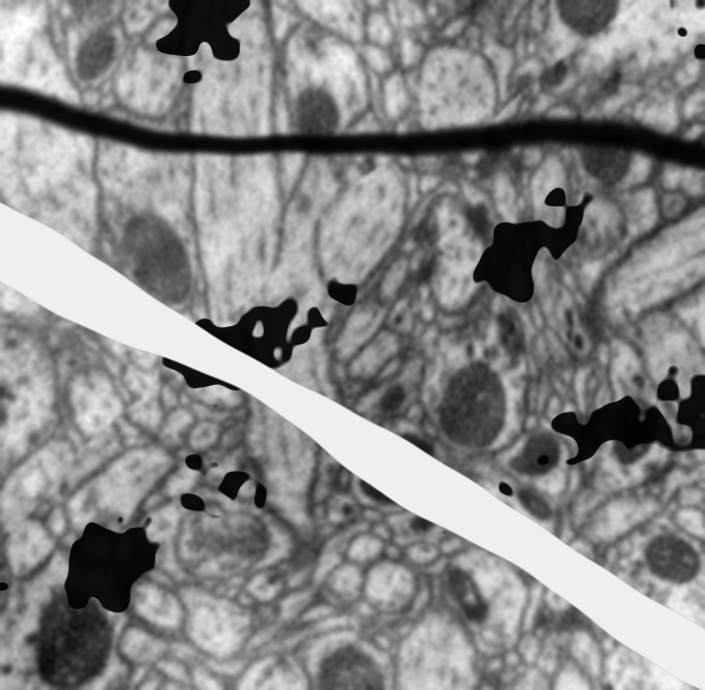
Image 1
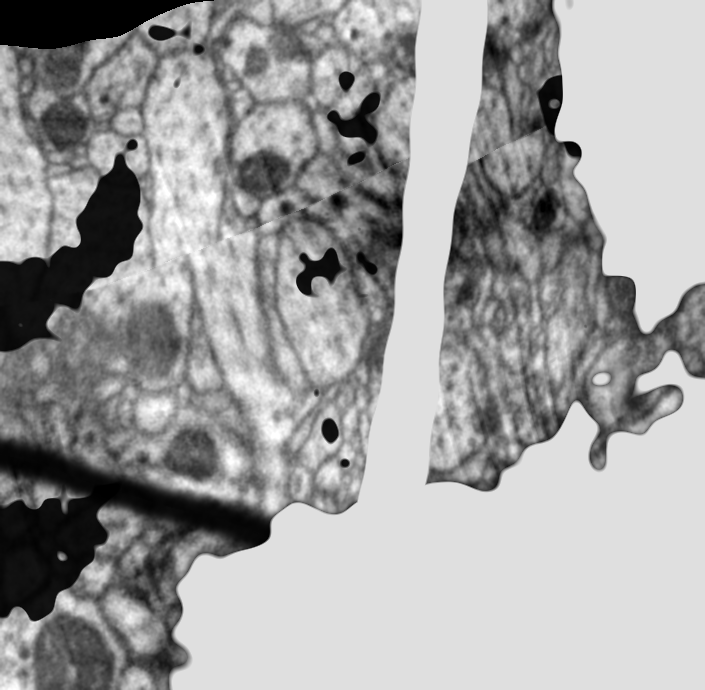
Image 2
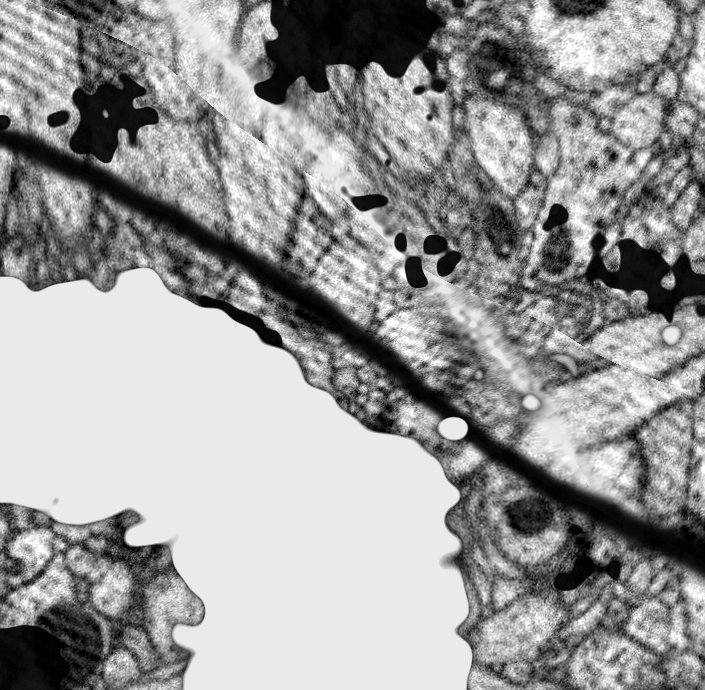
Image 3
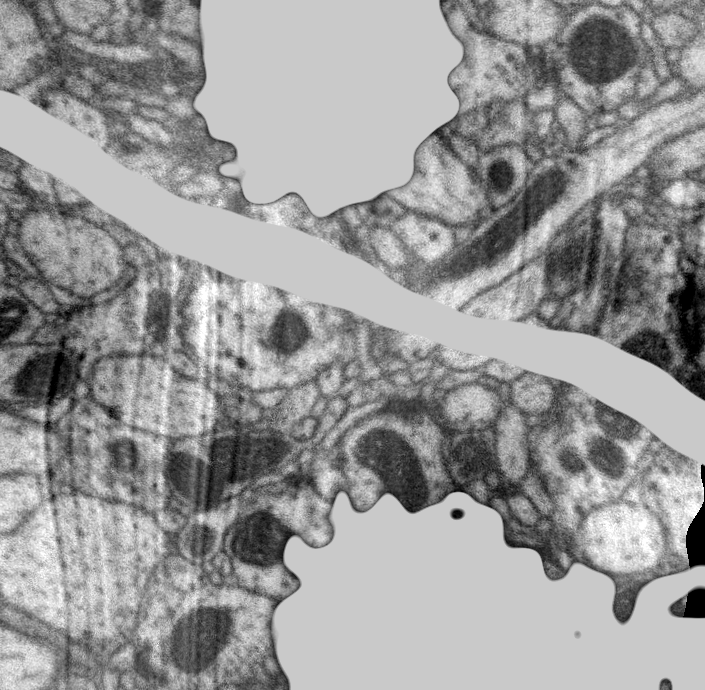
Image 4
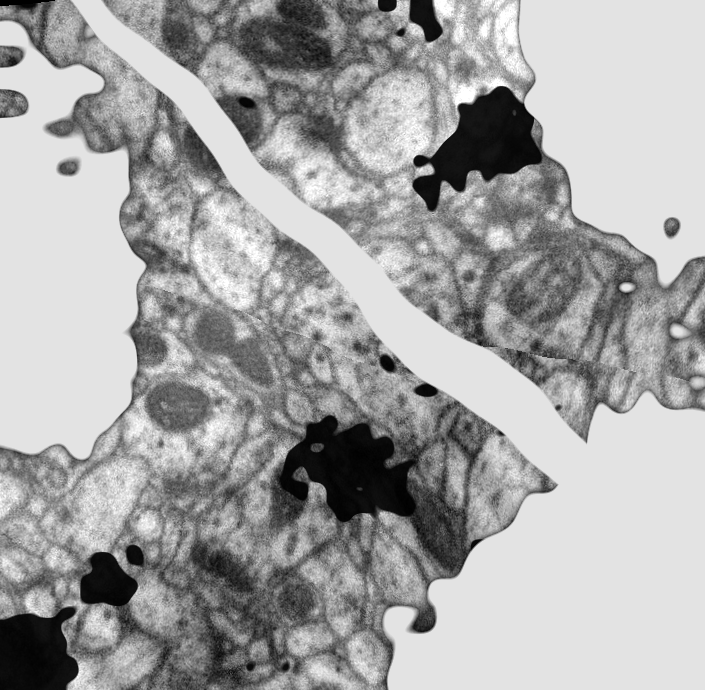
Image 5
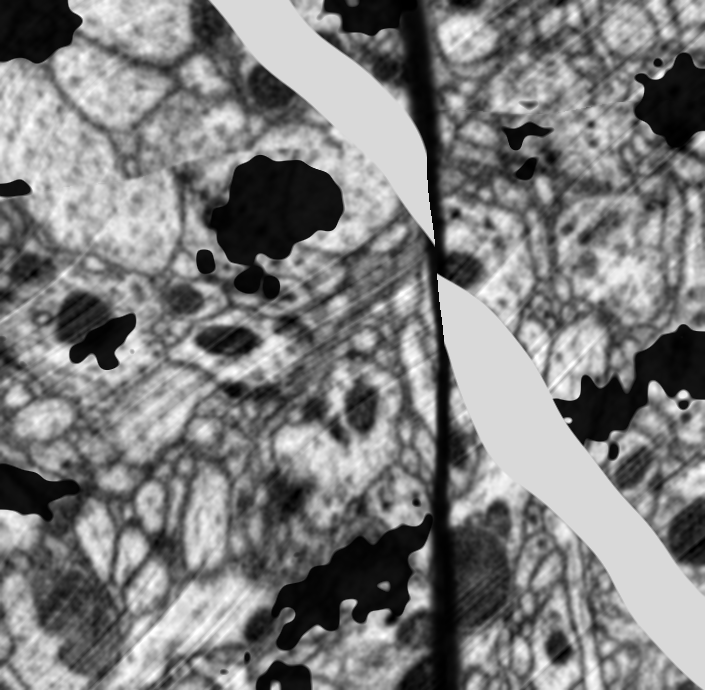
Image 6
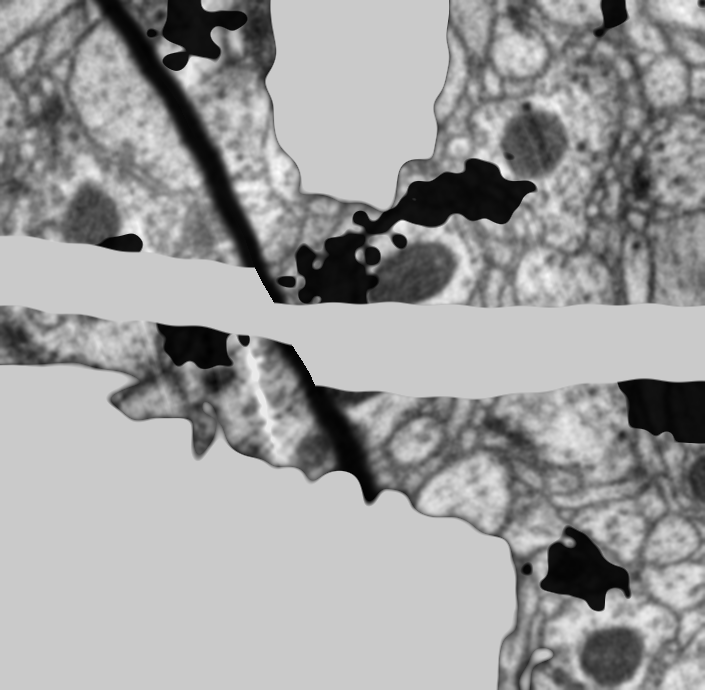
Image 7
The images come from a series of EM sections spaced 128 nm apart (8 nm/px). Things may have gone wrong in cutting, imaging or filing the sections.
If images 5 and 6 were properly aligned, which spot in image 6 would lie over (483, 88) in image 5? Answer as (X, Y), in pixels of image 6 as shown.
(469, 13)

